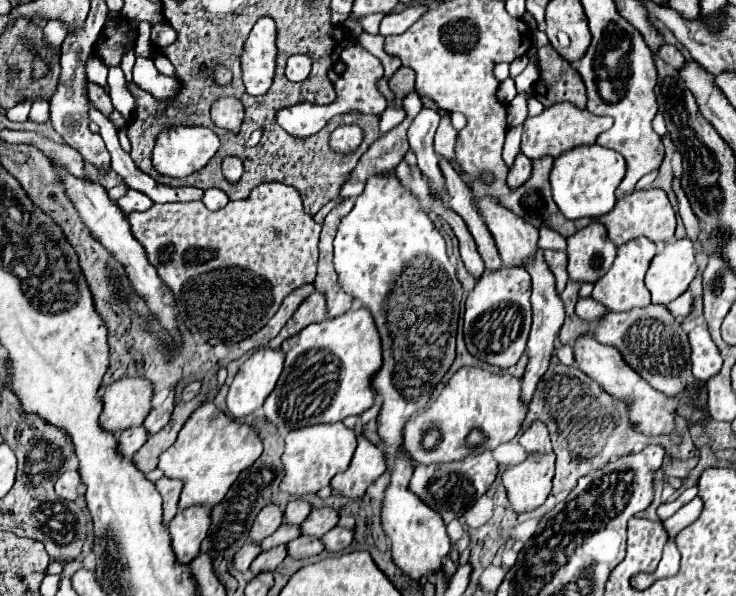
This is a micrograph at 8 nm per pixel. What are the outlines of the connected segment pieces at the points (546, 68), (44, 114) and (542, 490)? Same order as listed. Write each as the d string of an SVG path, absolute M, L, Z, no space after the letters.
M552 45L540 47L538 59L540 77L534 83L534 97L544 107L568 101L578 109L586 109L586 89L578 71L568 65L568 61L564 61Z
M38 97L32 105L32 111L30 111L30 119L32 121L48 121L50 119L50 113L48 113L48 101L46 97Z
M554 453L528 455L522 463L504 471L502 485L508 491L508 499L516 513L526 513L540 507L550 489L554 477Z

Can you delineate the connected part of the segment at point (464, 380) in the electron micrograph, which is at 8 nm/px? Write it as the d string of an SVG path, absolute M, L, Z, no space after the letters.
M462 367L454 373L440 397L432 403L432 407L408 421L408 425L404 427L404 447L410 453L410 457L422 465L460 461L468 455L494 451L498 445L512 441L518 435L526 413L528 407L520 405L520 379L508 373L492 373L480 367Z

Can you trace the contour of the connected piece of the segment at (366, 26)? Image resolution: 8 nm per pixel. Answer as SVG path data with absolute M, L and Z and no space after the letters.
M370 13L370 15L360 17L358 23L362 25L364 31L368 31L368 33L378 33L378 25L380 25L382 17L384 17L384 13Z

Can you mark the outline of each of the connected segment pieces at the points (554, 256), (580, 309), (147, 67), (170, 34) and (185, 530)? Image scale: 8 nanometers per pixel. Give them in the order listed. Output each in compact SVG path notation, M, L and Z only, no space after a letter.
M544 251L544 259L548 263L548 269L554 273L556 277L556 289L558 293L564 291L566 283L568 283L568 273L566 273L566 253L560 253L560 251Z
M578 299L576 303L576 313L582 317L582 319L588 319L590 323L592 321L599 321L605 313L608 313L606 307L602 307L598 301L594 299Z
M136 57L134 81L138 83L138 87L142 87L144 91L152 93L158 99L170 99L180 89L178 81L174 77L166 77L162 73L158 73L152 57Z
M162 19L158 21L154 27L152 27L152 35L150 35L152 43L158 45L158 47L166 47L166 45L172 45L176 41L176 31L172 29L172 25Z
M190 507L178 511L168 525L172 539L172 551L180 565L190 565L190 561L200 553L200 543L208 533L210 509L208 507Z

